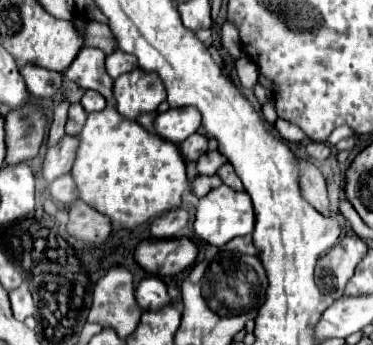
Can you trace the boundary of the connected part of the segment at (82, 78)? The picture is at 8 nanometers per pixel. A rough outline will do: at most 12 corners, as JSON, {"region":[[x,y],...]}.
{"region":[[83,46],[63,76],[97,90],[109,106],[113,80],[105,72],[105,52]]}

